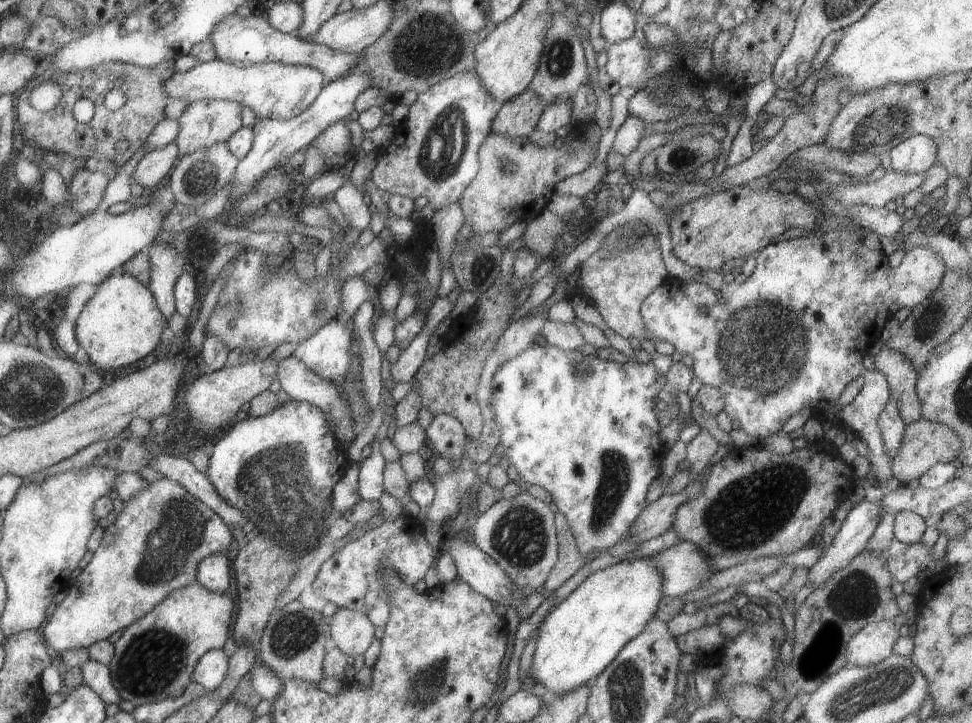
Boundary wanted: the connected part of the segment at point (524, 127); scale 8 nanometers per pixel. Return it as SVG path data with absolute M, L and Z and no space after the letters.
M525 89L500 106L491 121L490 132L507 138L527 137L536 128L543 109L541 98Z

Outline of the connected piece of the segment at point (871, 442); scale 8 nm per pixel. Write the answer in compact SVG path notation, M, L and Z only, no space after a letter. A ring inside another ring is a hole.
M843 226L843 228L837 228L837 230L829 230L821 235L814 236L812 232L807 232L806 236L801 236L795 239L789 239L785 241L769 243L764 246L756 255L756 265L750 276L741 284L731 282L723 284L719 288L719 294L711 286L699 281L699 280L681 280L677 277L667 276L663 284L660 284L645 297L645 300L640 304L641 320L643 320L643 326L647 330L647 338L651 342L653 340L665 340L669 344L675 347L675 350L681 354L688 354L692 360L693 365L690 367L693 370L693 377L699 380L700 385L715 386L719 392L721 392L721 398L723 398L723 412L727 414L730 420L737 422L739 428L753 436L753 438L761 443L764 438L777 432L781 429L781 426L787 422L787 419L792 414L799 412L803 406L809 406L812 411L812 415L820 415L821 420L825 424L829 425L830 420L835 420L839 424L839 429L851 430L853 435L856 435L859 439L865 441L865 446L869 449L867 452L866 460L868 461L868 471L875 480L877 480L880 486L884 485L889 478L892 477L890 459L891 456L888 451L885 450L877 421L887 404L887 400L890 397L890 390L885 380L885 376L879 371L867 370L863 367L861 359L866 353L869 353L877 346L877 339L881 334L881 330L884 328L885 322L888 321L892 312L889 310L891 304L903 308L913 308L917 306L919 302L923 302L941 282L943 274L946 272L945 264L941 262L941 258L925 248L925 246L915 246L915 248L907 249L900 262L899 266L892 268L887 262L887 256L881 252L880 249L871 250L867 248L864 243L864 238L859 235L857 230L853 230L852 226ZM856 376L861 376L864 383L859 390L858 394L851 400L846 406L841 406L837 410L831 410L832 406L837 406L837 398L839 394L850 380L853 380Z

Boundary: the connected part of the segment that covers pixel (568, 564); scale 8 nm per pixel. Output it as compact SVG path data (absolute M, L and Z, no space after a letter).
M559 511L554 514L554 526L558 542L558 559L541 587L541 591L548 596L587 562L585 558L581 558L573 533Z

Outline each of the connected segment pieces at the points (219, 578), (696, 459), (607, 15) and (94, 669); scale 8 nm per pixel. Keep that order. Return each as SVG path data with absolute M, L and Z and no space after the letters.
M209 554L197 562L195 580L211 592L227 592L229 588L227 554Z
M700 430L694 438L685 443L685 462L689 462L688 482L695 480L695 476L707 466L711 456L717 450L717 441L705 430Z
M609 1L600 12L600 34L606 44L623 42L633 36L637 19L625 4Z
M87 659L79 664L82 684L89 686L105 704L119 704L120 694L117 694L111 682L110 670L108 666L103 666L100 662Z

